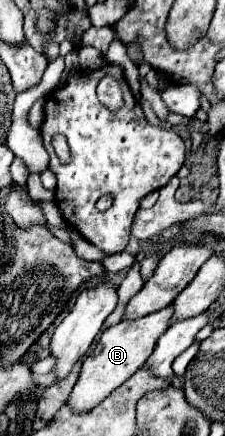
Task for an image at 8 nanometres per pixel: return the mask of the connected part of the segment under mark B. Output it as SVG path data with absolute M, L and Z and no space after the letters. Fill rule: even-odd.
M171 305L163 307L161 311L155 311L151 315L139 317L139 319L123 319L121 323L105 329L103 335L99 337L99 341L95 343L95 351L91 347L91 351L81 367L79 379L69 395L69 405L73 407L73 411L81 411L81 413L89 411L91 407L95 407L95 403L103 401L113 389L117 389L121 383L125 383L145 363L145 359L149 359L159 335L163 335L163 331L167 331L169 321L171 321Z

